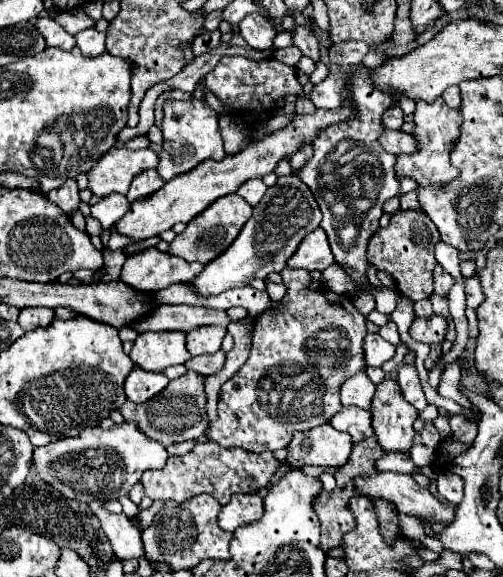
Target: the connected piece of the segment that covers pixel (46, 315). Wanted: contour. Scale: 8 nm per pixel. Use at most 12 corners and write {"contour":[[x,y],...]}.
{"contour":[[48,308],[20,310],[20,326],[30,332],[54,320]]}

